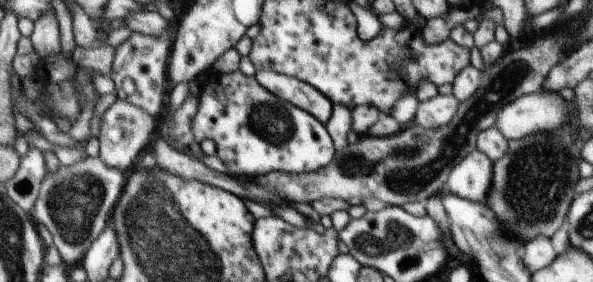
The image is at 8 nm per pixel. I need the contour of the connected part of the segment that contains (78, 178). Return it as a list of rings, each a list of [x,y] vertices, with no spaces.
[[[89,157],[45,175],[31,217],[51,232],[54,245],[59,250],[63,264],[71,266],[81,261],[90,244],[100,237],[111,220],[111,212],[120,199],[125,185],[125,175],[109,168],[100,157]]]

